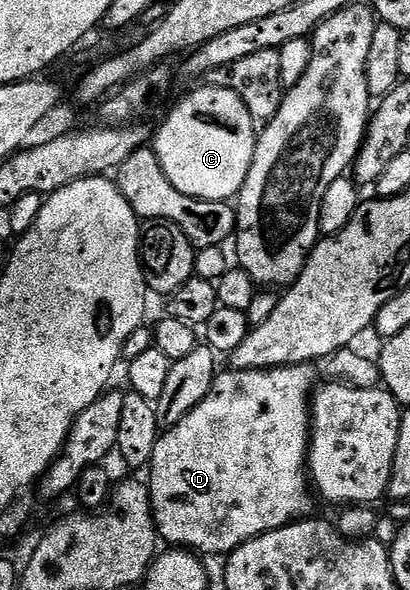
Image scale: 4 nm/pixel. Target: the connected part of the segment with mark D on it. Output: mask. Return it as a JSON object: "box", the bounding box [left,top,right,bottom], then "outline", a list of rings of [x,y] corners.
{"box":[150,364,317,555],"outline":[[[311,364],[306,365],[279,365],[277,369],[233,369],[229,368],[228,373],[224,371],[217,372],[214,383],[210,387],[210,391],[206,395],[206,399],[202,399],[202,403],[198,403],[198,407],[194,407],[194,411],[190,411],[190,415],[186,415],[186,419],[182,419],[182,423],[175,425],[173,429],[165,429],[160,436],[156,438],[156,446],[154,447],[154,455],[150,472],[152,472],[152,481],[150,480],[150,492],[152,495],[152,517],[156,521],[156,531],[161,542],[169,541],[167,544],[172,547],[183,547],[189,551],[195,551],[197,554],[204,553],[221,553],[227,555],[233,553],[239,545],[246,543],[255,537],[261,537],[264,533],[269,533],[275,529],[281,529],[284,525],[291,525],[292,522],[298,521],[309,516],[308,513],[312,509],[313,490],[310,488],[310,474],[308,471],[308,442],[310,440],[310,398],[313,396],[314,390],[317,388],[316,373]]]}

